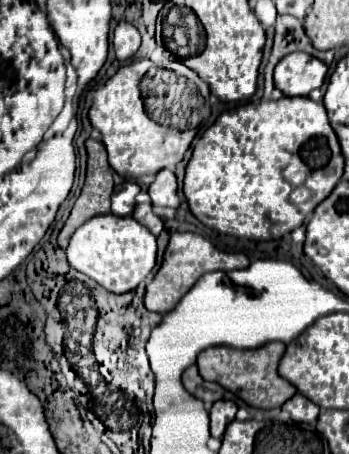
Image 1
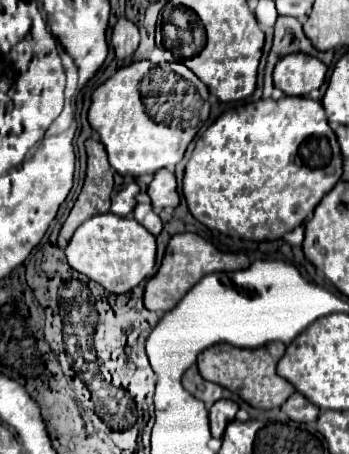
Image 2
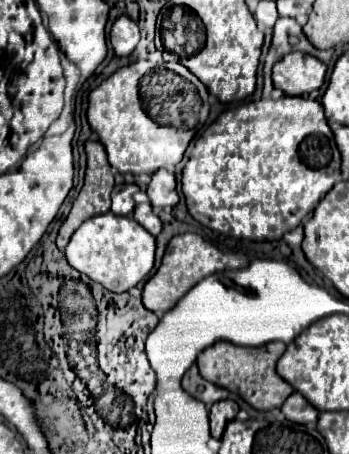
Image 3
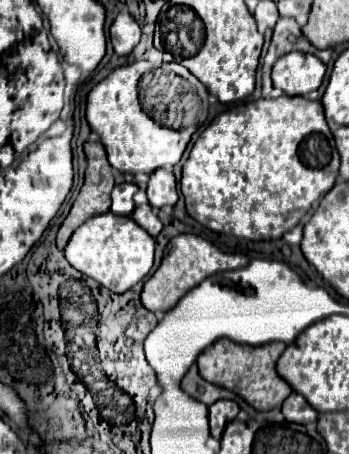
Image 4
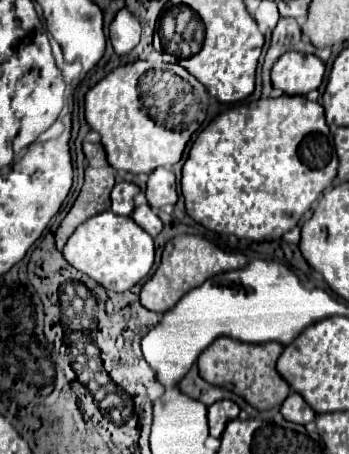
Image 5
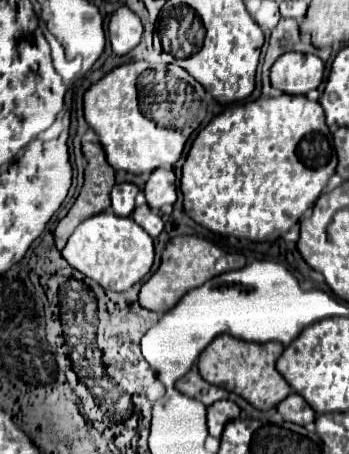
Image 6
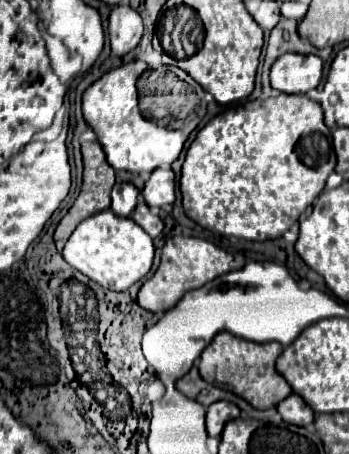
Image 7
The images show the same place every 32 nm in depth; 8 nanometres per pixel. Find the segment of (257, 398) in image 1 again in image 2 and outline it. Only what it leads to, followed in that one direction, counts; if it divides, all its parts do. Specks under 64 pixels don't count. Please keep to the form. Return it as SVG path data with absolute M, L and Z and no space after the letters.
M270 342L260 348L236 348L230 344L214 344L198 356L200 376L208 382L216 382L230 392L236 392L244 402L258 410L272 410L282 406L296 390L284 378L276 374L276 364L282 358L286 346L282 342Z

